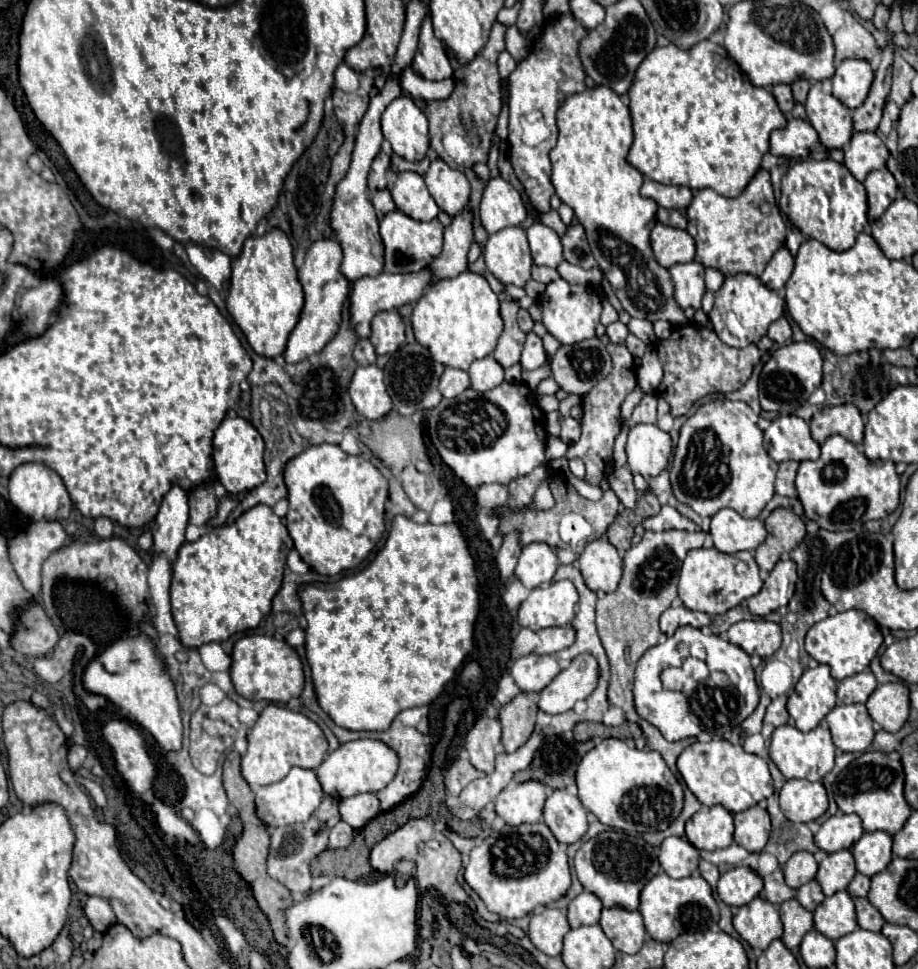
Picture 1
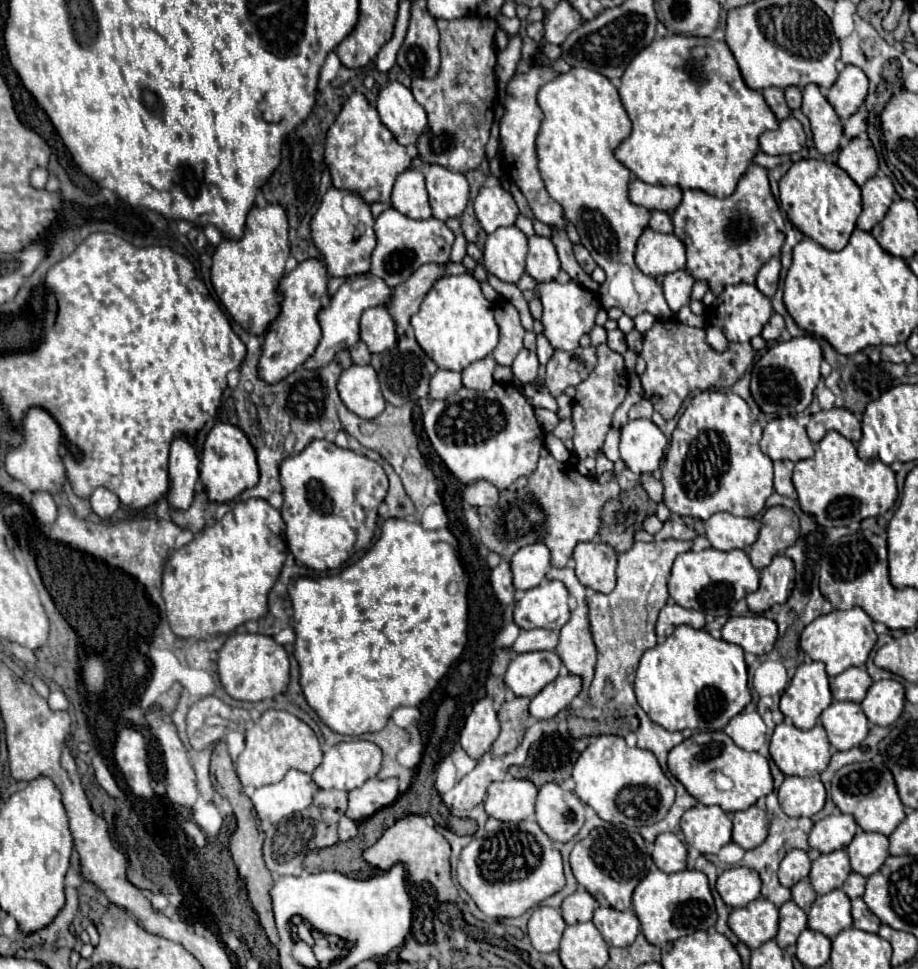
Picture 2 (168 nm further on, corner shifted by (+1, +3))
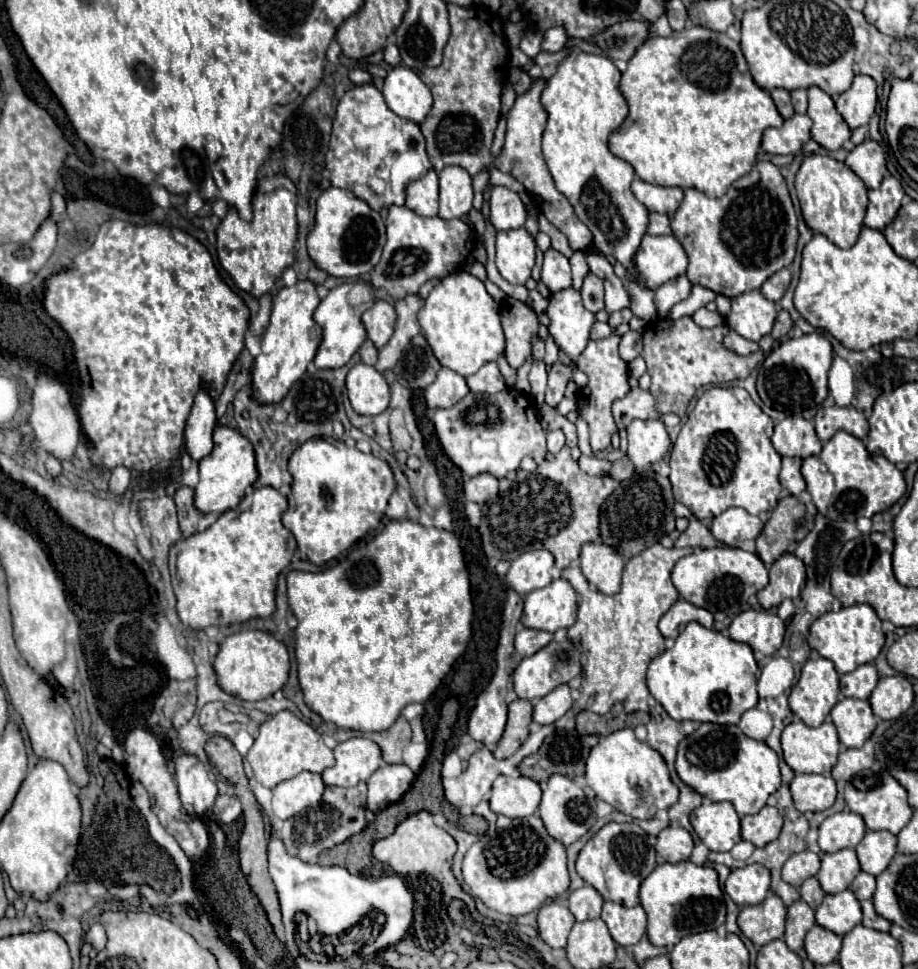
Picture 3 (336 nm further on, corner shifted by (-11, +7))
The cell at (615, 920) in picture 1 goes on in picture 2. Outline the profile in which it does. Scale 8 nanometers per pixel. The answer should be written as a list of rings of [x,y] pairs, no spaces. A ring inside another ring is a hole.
[[[597,908],[593,924],[609,946],[631,946],[639,934],[639,918],[633,910],[619,912],[613,908]]]

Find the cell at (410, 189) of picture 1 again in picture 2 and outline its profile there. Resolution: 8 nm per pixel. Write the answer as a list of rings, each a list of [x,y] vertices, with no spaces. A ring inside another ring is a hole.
[[[409,168],[403,174],[397,176],[393,194],[391,194],[391,206],[399,210],[401,214],[415,218],[415,220],[427,220],[431,218],[431,206],[425,190],[425,178],[419,170]]]

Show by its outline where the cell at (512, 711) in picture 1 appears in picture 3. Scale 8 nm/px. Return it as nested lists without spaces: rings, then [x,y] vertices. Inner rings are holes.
[[[513,700],[509,704],[507,726],[505,726],[505,732],[493,752],[495,758],[509,758],[519,750],[519,746],[529,736],[531,714],[533,714],[533,706],[529,700]]]

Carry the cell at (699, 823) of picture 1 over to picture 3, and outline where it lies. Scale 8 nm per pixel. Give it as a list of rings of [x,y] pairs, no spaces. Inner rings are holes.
[[[705,802],[691,812],[691,826],[713,852],[729,852],[741,842],[739,816],[729,802]]]

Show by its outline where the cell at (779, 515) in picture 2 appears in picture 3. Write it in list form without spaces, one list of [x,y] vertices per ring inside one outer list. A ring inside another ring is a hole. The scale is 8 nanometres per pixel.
[[[791,494],[779,498],[777,508],[757,536],[757,556],[765,564],[773,564],[791,544],[801,542],[813,528],[813,516],[807,508]]]

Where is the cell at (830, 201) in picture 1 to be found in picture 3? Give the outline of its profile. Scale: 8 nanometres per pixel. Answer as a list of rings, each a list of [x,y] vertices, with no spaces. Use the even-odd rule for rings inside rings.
[[[813,154],[803,160],[795,178],[795,188],[801,202],[801,214],[813,232],[827,236],[839,248],[849,248],[857,242],[867,210],[867,188],[857,174],[831,156]]]

